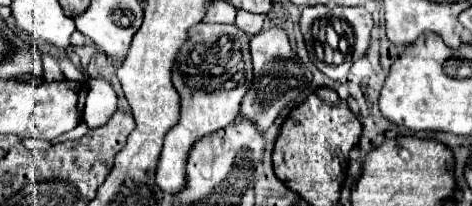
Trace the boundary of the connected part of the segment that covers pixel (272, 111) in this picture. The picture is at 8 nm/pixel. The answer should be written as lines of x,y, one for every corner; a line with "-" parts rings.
279,27
253,35
249,45
251,45
251,59
253,59
253,81
241,101
241,111
235,123
245,119
255,121
255,125
259,125
259,131
263,133
277,119
279,111
291,101
295,101
295,97
309,87
311,71
299,61
297,53
289,45
285,31

